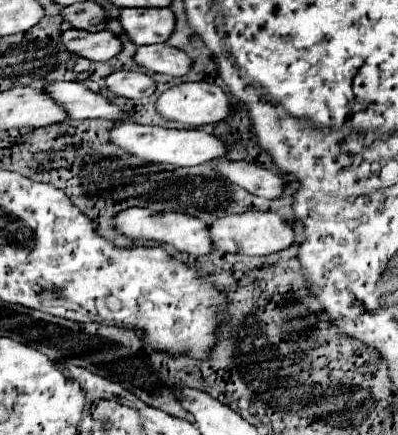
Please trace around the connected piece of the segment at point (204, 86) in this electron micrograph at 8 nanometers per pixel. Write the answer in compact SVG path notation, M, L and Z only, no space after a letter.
M207 81L181 83L159 95L155 109L169 121L179 121L189 127L217 123L231 111L229 99L219 85Z

